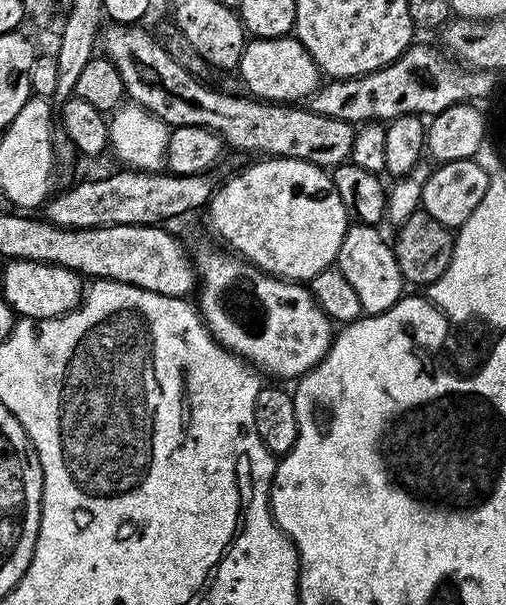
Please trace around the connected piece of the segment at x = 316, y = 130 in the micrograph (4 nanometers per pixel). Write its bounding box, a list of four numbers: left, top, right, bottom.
[105,24,356,168]

